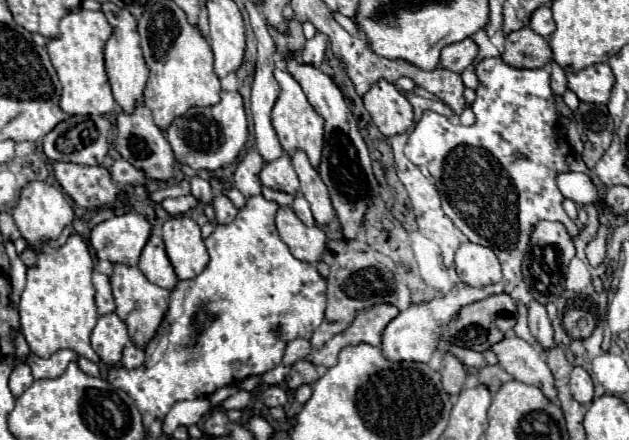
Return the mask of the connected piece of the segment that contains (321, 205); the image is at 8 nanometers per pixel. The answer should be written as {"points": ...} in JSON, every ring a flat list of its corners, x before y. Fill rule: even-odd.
{"points":[[296,150,292,154,292,166,300,178,300,192,310,202,316,224,318,226,328,224,334,218,334,208,328,196,328,188,324,186,318,170,308,162,308,156,304,154,304,150]]}

